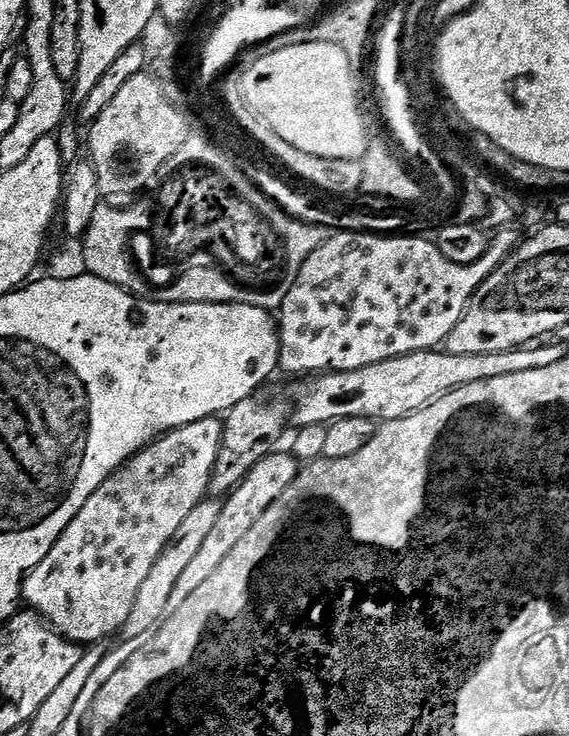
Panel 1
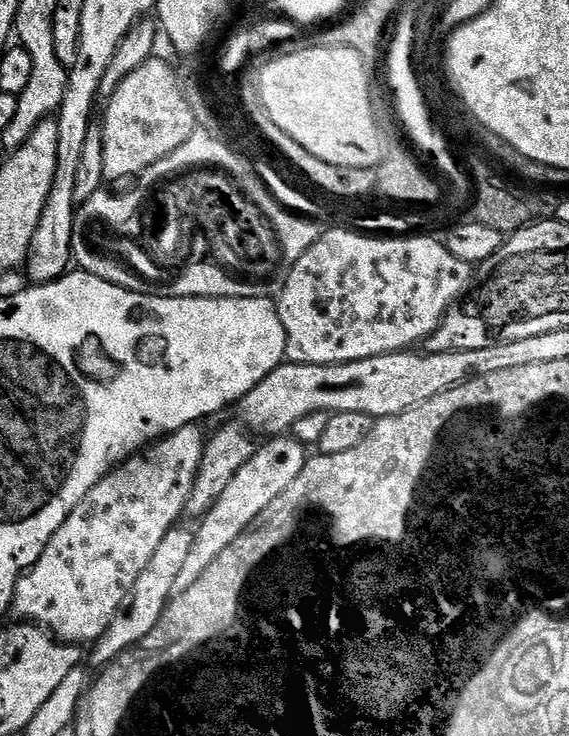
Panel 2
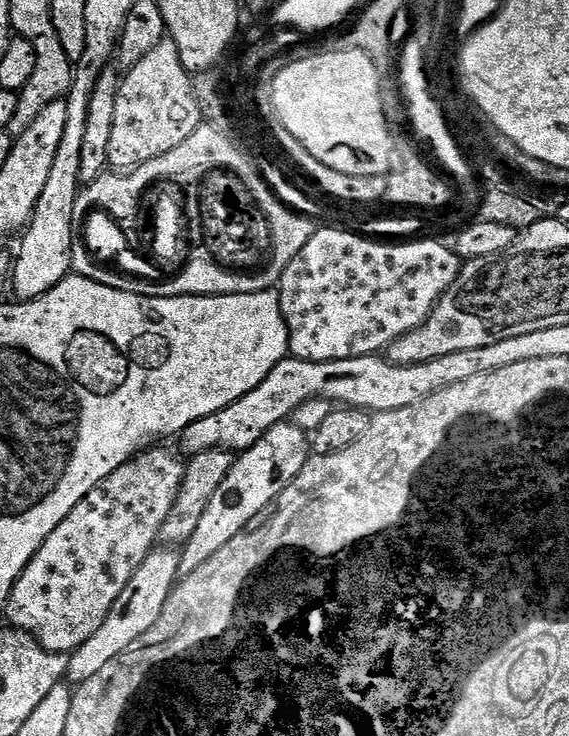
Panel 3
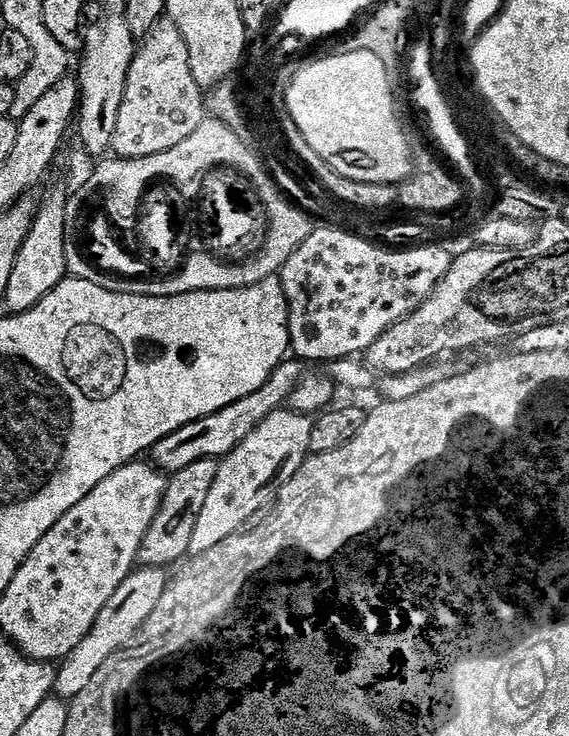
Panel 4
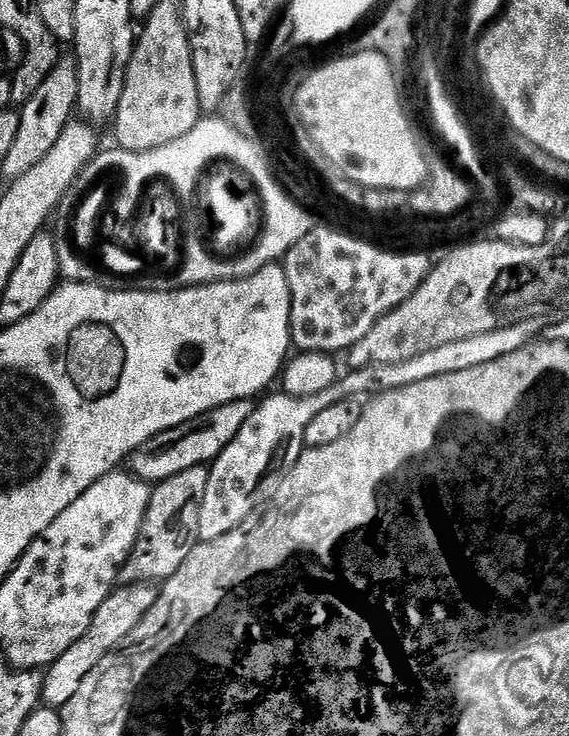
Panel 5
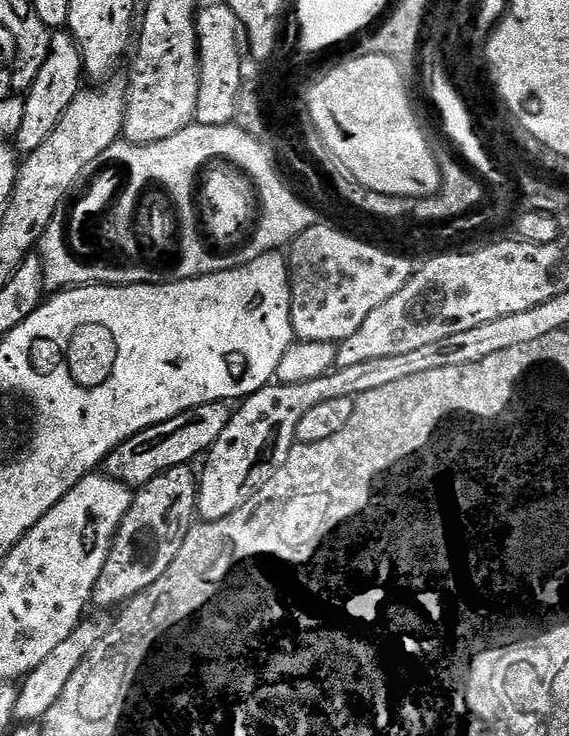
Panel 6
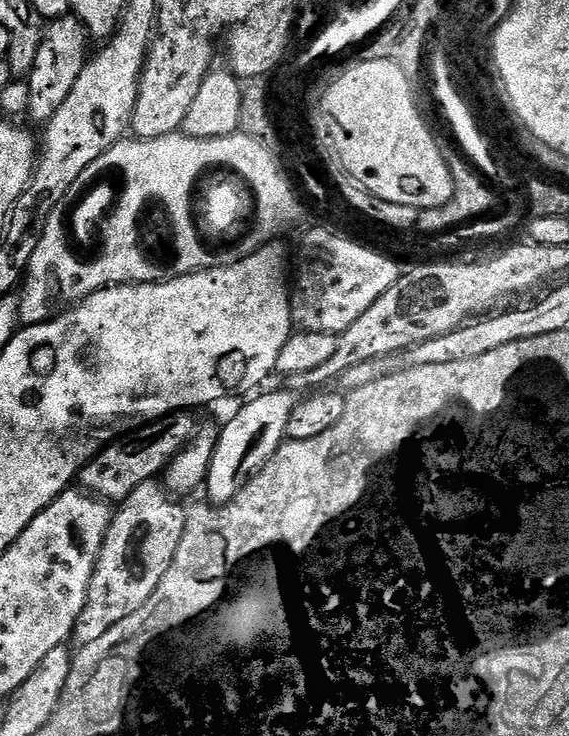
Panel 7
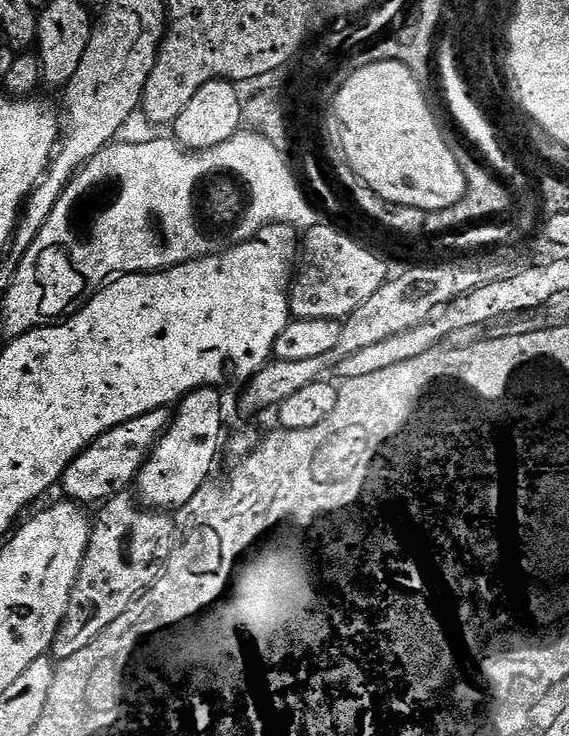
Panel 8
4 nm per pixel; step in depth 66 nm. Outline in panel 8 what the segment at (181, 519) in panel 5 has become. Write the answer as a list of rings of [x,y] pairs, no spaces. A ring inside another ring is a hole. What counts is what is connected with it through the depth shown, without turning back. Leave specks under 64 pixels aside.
[[[131,491],[111,496],[99,505],[98,511],[96,521],[93,519],[90,524],[86,554],[64,620],[50,649],[57,661],[73,657],[78,650],[90,646],[94,638],[101,636],[160,579],[177,537],[173,517],[160,510],[145,510]]]

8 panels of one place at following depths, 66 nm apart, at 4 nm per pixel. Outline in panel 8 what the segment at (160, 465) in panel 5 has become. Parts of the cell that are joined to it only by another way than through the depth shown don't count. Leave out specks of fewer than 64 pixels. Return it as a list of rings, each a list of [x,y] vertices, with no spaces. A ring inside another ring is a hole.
[[[159,408],[153,412],[142,414],[138,418],[130,418],[130,422],[122,422],[122,426],[114,426],[106,430],[93,444],[88,444],[86,450],[66,466],[64,477],[60,479],[59,487],[72,500],[80,504],[99,505],[101,502],[116,496],[120,492],[129,491],[133,487],[136,475],[148,458],[152,447],[160,441],[170,423],[168,408]]]

